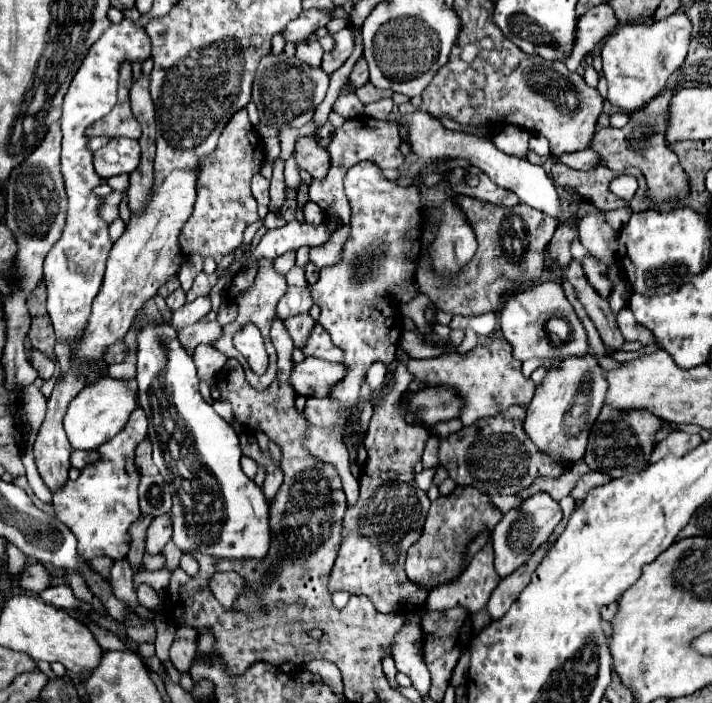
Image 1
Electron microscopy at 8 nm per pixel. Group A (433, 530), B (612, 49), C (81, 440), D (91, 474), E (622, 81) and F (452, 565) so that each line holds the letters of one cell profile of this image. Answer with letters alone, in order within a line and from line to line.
A F
B E
C
D

